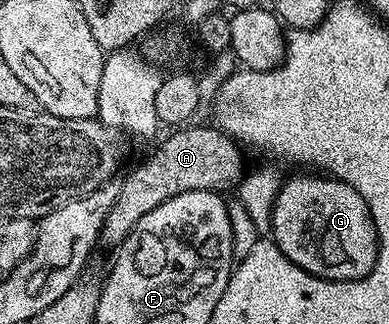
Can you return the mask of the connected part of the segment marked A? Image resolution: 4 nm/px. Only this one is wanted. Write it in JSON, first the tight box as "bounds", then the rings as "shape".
{"bounds":[98,124,246,248],"shape":[[[188,124],[183,128],[173,129],[171,133],[169,133],[172,135],[170,135],[145,162],[138,163],[125,178],[122,178],[118,198],[114,200],[114,206],[110,208],[110,212],[106,216],[100,229],[98,242],[101,247],[103,245],[109,246],[109,248],[119,246],[120,243],[124,241],[125,236],[132,231],[134,224],[136,224],[146,212],[152,212],[158,204],[162,204],[182,192],[190,192],[191,190],[215,190],[217,192],[224,192],[227,186],[231,186],[231,188],[235,187],[237,183],[244,178],[246,174],[246,167],[244,168],[245,151],[241,149],[237,143],[233,142],[227,134],[217,130],[215,125],[196,125],[197,124]]]}

